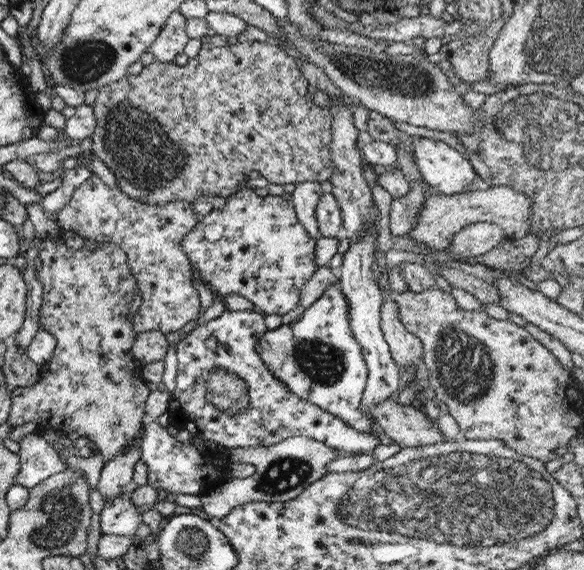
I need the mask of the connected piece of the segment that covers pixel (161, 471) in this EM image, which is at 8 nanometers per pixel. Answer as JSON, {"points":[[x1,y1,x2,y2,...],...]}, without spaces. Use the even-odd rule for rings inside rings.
{"points":[[142,423,140,440,140,461,146,466,146,485,157,490,161,496,166,493,198,495,203,494,223,479,227,458,224,454,199,451,191,443,183,444,169,436,166,428,158,423]]}

